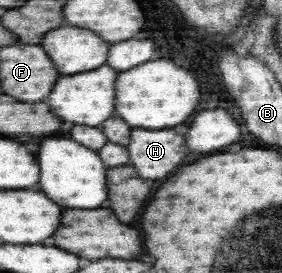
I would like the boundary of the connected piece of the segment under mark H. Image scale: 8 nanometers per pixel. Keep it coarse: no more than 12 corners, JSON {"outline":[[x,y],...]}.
{"outline":[[132,128],[129,165],[145,179],[171,175],[185,135]]}

